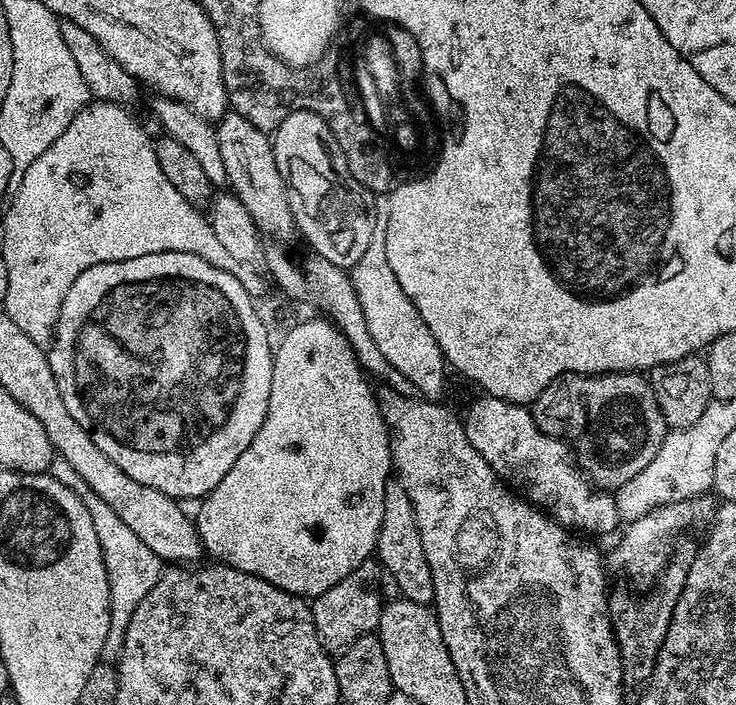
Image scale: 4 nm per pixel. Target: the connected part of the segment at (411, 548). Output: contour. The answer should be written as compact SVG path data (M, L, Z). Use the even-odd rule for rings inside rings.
M389 482L382 510L382 526L378 534L375 555L383 571L392 575L394 583L400 587L399 595L405 600L431 605L434 601L434 578L430 574L430 562L426 562L426 550L422 550L422 534L410 502L410 494L399 482Z

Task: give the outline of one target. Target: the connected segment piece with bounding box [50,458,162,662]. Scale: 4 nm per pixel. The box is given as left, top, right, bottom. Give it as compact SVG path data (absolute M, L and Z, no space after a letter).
M59 458L53 459L50 474L55 480L62 482L62 486L74 490L74 494L82 498L86 510L90 510L90 518L94 518L94 530L98 534L98 546L102 546L104 565L110 582L110 627L106 634L106 642L100 651L100 660L119 661L130 618L134 618L138 602L142 602L142 598L150 594L154 582L158 582L162 561L154 554L154 550L150 550L150 546L146 546L146 542L142 542L142 538L138 538L138 534L134 534L134 530L130 530L130 526L126 526L126 522L122 522L122 518L118 518L118 514L114 514L114 510L110 510L110 506L106 506L106 502L102 502L102 498L98 498L98 494L82 480L74 466L70 466L70 462Z

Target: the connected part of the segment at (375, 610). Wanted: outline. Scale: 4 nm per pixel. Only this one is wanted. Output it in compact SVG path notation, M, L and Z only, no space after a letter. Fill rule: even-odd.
M369 558L362 562L362 566L358 566L358 570L350 570L350 574L346 574L338 586L330 586L326 594L311 601L316 629L329 653L339 654L360 636L375 633L379 629L380 615L386 603L385 597L380 597L380 576L382 577L381 565Z

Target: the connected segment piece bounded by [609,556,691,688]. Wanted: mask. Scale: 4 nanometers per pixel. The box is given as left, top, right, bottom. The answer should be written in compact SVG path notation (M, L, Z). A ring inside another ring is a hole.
M686 556L685 558L677 558L675 557L661 573L658 582L659 588L644 600L632 600L628 594L613 593L609 597L609 616L612 620L616 644L620 648L624 683L627 687L641 687L652 676L658 650L665 640L670 618L673 616L673 610L678 604L682 590L685 589L686 578L689 574L691 559Z

